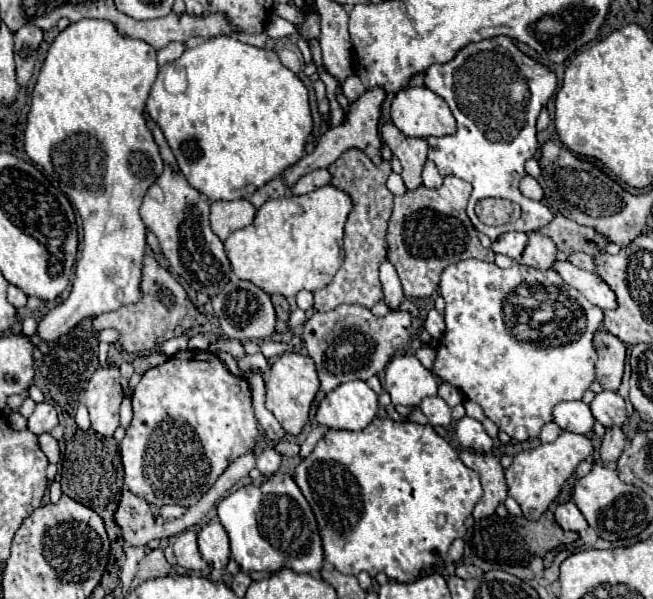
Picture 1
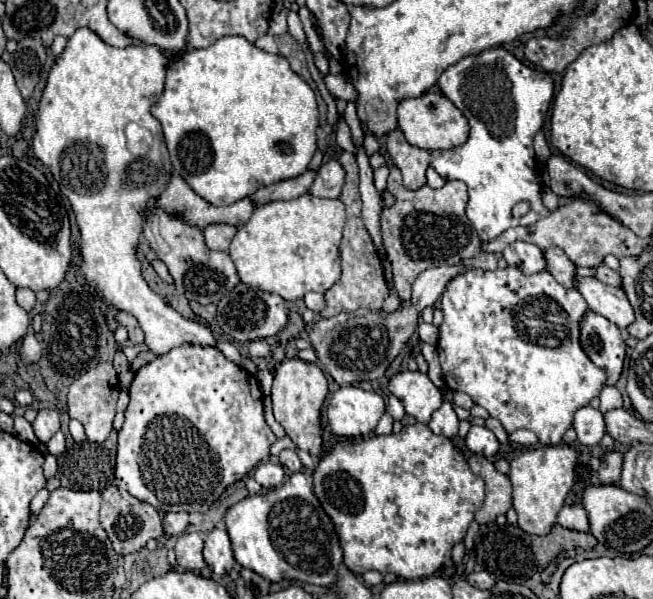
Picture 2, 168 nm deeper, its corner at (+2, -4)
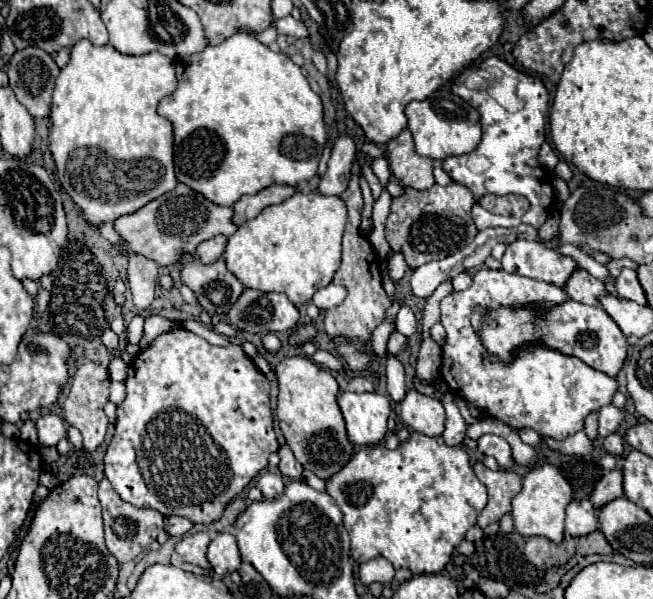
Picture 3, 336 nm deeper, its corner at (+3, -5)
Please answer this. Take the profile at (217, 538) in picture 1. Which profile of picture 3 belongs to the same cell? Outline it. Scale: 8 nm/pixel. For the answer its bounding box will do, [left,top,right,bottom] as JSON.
[208,533,240,575]

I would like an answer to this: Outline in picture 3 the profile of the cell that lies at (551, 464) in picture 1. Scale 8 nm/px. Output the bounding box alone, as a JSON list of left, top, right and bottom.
[512,463,572,543]

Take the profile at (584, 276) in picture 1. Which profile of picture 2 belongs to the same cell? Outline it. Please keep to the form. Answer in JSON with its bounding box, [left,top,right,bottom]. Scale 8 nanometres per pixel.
[577,276,635,330]

